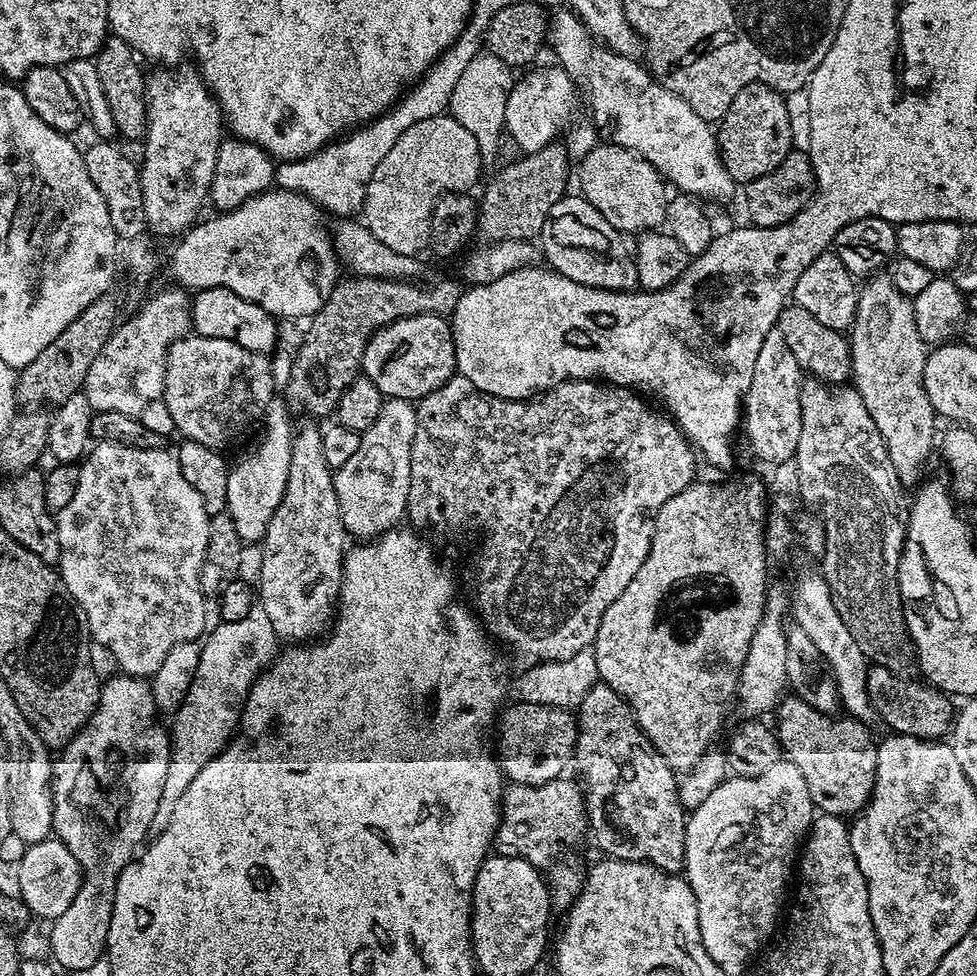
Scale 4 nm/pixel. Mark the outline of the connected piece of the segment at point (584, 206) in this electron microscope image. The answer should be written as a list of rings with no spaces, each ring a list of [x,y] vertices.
[[[566,194],[554,202],[538,237],[547,263],[552,271],[560,272],[579,284],[591,288],[612,288],[616,292],[630,292],[637,287],[638,270],[633,249],[627,244],[625,233],[610,226],[598,210],[583,195]]]

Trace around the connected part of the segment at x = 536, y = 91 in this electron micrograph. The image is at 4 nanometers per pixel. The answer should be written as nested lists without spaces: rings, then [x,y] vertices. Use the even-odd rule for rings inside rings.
[[[557,64],[533,67],[515,81],[506,100],[504,128],[523,153],[537,152],[553,143],[560,131],[572,127],[580,120],[582,100],[576,94],[578,86]]]

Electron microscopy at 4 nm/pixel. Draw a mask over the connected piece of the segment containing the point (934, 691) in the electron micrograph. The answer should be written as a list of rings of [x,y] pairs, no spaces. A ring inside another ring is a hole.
[[[869,667],[867,689],[877,717],[884,720],[897,735],[918,737],[921,740],[940,740],[947,737],[956,718],[953,699],[933,685],[919,679],[910,679],[912,678],[892,672],[889,668]]]

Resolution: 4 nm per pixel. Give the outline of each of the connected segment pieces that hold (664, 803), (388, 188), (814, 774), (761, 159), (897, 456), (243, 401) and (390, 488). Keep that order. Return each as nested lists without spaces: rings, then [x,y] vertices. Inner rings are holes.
[[[597,682],[584,697],[578,707],[578,727],[576,730],[575,767],[580,767],[584,775],[582,787],[586,793],[586,807],[591,827],[600,832],[608,832],[612,824],[608,820],[620,820],[632,835],[632,840],[612,840],[608,848],[618,860],[642,860],[660,868],[663,872],[680,874],[684,871],[686,858],[686,826],[688,816],[679,798],[677,773],[666,762],[661,752],[648,741],[648,736],[640,729],[639,722],[628,702],[608,684]]]
[[[450,114],[435,116],[434,118],[426,118],[422,122],[414,122],[414,126],[410,126],[410,130],[406,130],[406,134],[402,134],[402,138],[398,138],[398,142],[394,142],[393,148],[386,154],[386,158],[382,158],[382,162],[378,162],[378,166],[374,170],[374,178],[370,178],[368,189],[366,190],[366,198],[362,209],[362,222],[374,234],[374,238],[378,238],[378,242],[382,242],[382,246],[390,246],[390,250],[398,250],[398,254],[406,254],[407,256],[416,256],[420,254],[423,248],[427,249],[430,244],[430,233],[432,230],[432,211],[437,200],[448,192],[463,192],[467,193],[468,188],[472,188],[476,183],[479,185],[480,180],[480,165],[482,159],[478,142],[474,140],[474,135],[466,130],[462,123],[456,121]]]
[[[795,694],[780,700],[774,716],[777,716],[774,731],[783,755],[806,778],[806,790],[810,790],[813,805],[821,813],[841,818],[863,812],[876,786],[878,766],[878,744],[868,733],[869,725],[848,714],[820,713]]]
[[[751,84],[738,90],[738,98],[730,102],[730,110],[726,110],[723,120],[718,124],[718,143],[720,157],[737,185],[749,184],[754,178],[762,178],[770,170],[774,170],[786,158],[786,154],[793,151],[792,144],[792,120],[788,117],[789,102],[783,95],[776,92],[768,85]]]
[[[877,274],[867,281],[868,284],[859,289],[856,298],[856,321],[850,329],[852,345],[852,375],[854,387],[866,402],[866,410],[870,410],[870,418],[874,418],[874,426],[878,426],[883,451],[886,458],[894,466],[900,483],[905,486],[916,486],[921,483],[920,475],[924,472],[924,463],[938,440],[936,422],[938,415],[930,404],[927,390],[924,389],[923,372],[927,366],[929,349],[919,334],[915,321],[915,306],[909,297],[898,290],[891,275]]]
[[[185,334],[175,340],[168,348],[166,358],[166,378],[164,379],[163,399],[170,406],[170,414],[174,414],[176,432],[184,440],[202,442],[202,446],[220,450],[228,444],[243,428],[263,417],[267,406],[277,395],[271,374],[271,359],[265,353],[255,352],[240,346],[226,338],[206,338],[195,334]]]
[[[385,399],[374,426],[360,433],[358,451],[338,469],[332,481],[338,494],[345,533],[349,537],[375,538],[405,519],[410,494],[410,450],[414,446],[416,404]]]

